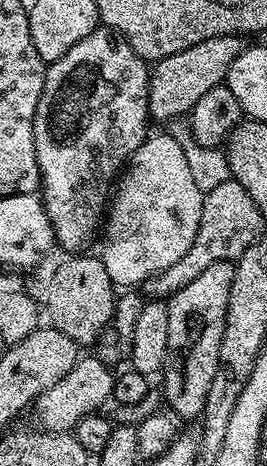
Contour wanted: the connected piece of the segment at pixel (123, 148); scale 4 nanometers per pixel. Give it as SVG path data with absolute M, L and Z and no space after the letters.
M98 29L94 33L90 33L90 37L82 37L82 41L78 41L78 45L74 45L74 49L70 49L70 53L58 57L58 61L47 64L44 73L42 97L38 101L38 113L34 117L34 149L38 157L44 208L48 214L48 220L52 225L52 231L56 234L56 243L59 246L64 246L68 250L68 253L83 252L87 248L84 246L95 235L97 238L98 232L102 227L102 220L106 215L106 204L109 202L110 192L114 187L114 180L121 174L122 168L127 164L128 158L143 145L146 136L149 134L148 93L147 90L142 89L140 67L142 67L142 61L138 57L138 53L134 53L134 49L128 47L128 42L123 37L116 34L115 31L107 29Z

